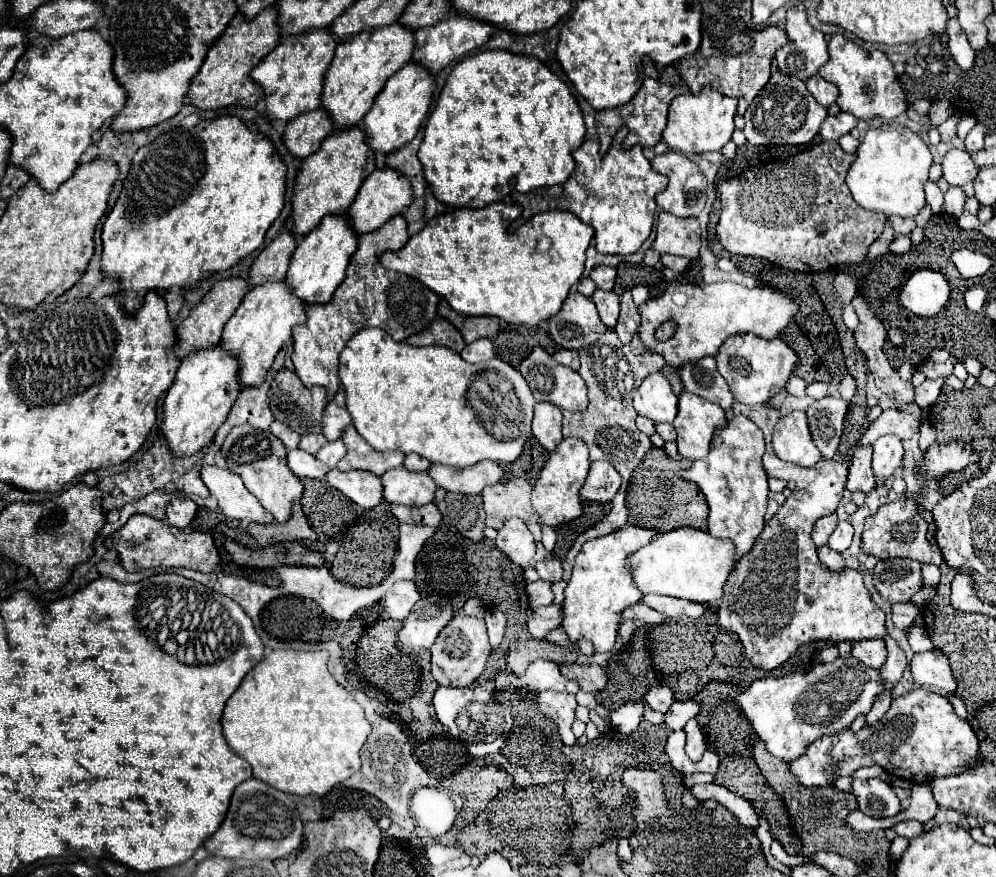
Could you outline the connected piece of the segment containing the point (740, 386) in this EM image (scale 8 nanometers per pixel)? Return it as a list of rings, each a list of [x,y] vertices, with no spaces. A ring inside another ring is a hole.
[[[740,333],[728,337],[722,343],[722,347],[714,359],[716,359],[720,375],[728,383],[728,389],[732,389],[734,399],[738,403],[756,405],[756,403],[766,403],[778,391],[784,389],[784,385],[786,385],[788,377],[792,375],[792,369],[798,361],[798,355],[782,339],[766,341],[752,333]]]

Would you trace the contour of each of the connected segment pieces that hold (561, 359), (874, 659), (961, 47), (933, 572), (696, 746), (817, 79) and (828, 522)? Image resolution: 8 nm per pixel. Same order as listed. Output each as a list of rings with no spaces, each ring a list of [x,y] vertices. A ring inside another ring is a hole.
[[[558,351],[558,353],[554,355],[554,359],[556,359],[560,365],[570,367],[570,369],[574,369],[574,371],[578,371],[578,367],[580,367],[580,359],[578,359],[578,353],[576,353],[576,351]]]
[[[862,639],[852,643],[852,657],[868,667],[882,667],[887,657],[887,648],[882,639]]]
[[[956,17],[948,19],[946,35],[948,35],[948,51],[954,57],[954,61],[960,65],[960,69],[970,69],[974,65],[974,49],[970,47]]]
[[[924,565],[922,575],[924,575],[924,585],[938,585],[940,583],[940,568],[936,565]]]
[[[690,719],[688,725],[684,727],[686,733],[688,733],[688,741],[686,741],[686,753],[692,761],[700,761],[704,751],[706,751],[706,741],[704,741],[704,735],[696,723],[696,719]]]
[[[812,75],[812,77],[806,81],[806,87],[808,87],[808,91],[814,95],[814,99],[816,99],[820,105],[828,107],[828,105],[836,103],[838,87],[834,87],[832,83],[824,81],[820,75]]]
[[[836,513],[822,517],[822,519],[814,525],[814,531],[812,531],[812,541],[814,541],[818,547],[820,547],[820,545],[826,545],[826,543],[828,543],[830,533],[836,529],[836,523],[838,523]]]

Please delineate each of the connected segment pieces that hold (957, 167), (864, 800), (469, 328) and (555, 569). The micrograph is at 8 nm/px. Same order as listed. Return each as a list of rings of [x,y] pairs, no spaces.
[[[950,149],[942,159],[942,171],[944,171],[944,179],[950,185],[962,187],[962,185],[974,181],[980,169],[976,165],[976,171],[974,171],[974,161],[966,151]]]
[[[862,779],[852,781],[850,793],[858,801],[858,809],[874,819],[896,815],[901,811],[900,801],[892,786],[881,779],[872,779],[864,787]]]
[[[440,299],[438,303],[438,315],[442,319],[448,319],[464,337],[466,343],[472,343],[480,337],[494,337],[500,329],[500,319],[496,317],[468,317],[468,315],[460,315],[456,313],[446,299]]]
[[[544,559],[544,561],[538,561],[534,565],[534,569],[538,571],[538,575],[544,579],[544,581],[550,581],[550,583],[556,583],[562,579],[562,565],[558,559]]]

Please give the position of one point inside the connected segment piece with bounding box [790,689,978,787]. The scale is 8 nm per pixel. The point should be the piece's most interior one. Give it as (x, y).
(921, 738)

